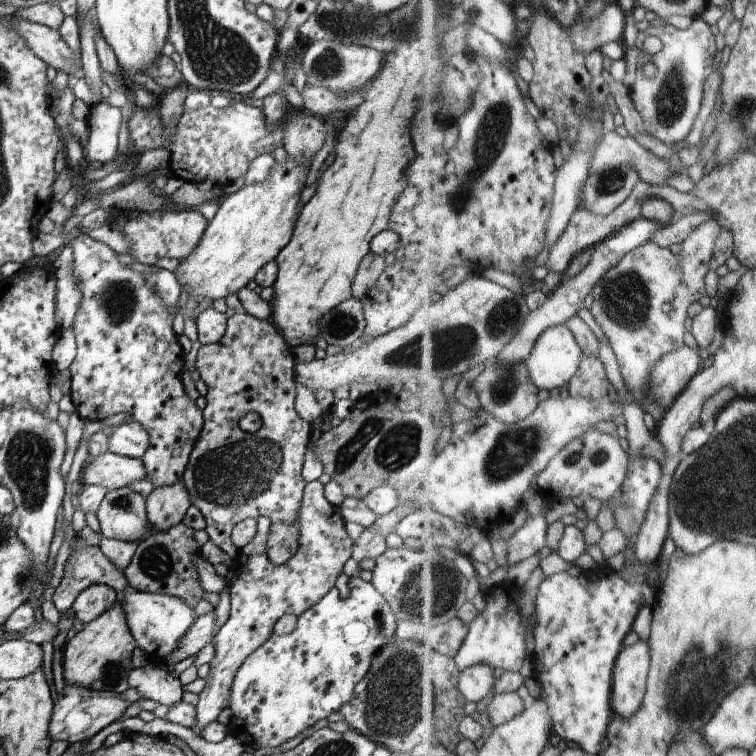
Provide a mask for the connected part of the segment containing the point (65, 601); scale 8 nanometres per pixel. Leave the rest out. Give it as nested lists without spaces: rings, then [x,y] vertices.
[[[98,547],[74,548],[66,562],[64,578],[54,592],[56,609],[60,613],[68,611],[86,588],[98,584],[106,584],[117,591],[129,586],[124,570],[108,560]]]

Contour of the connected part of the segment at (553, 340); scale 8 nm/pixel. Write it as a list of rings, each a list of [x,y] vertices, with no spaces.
[[[568,323],[554,326],[538,340],[538,346],[529,360],[532,378],[542,390],[551,391],[556,388],[562,390],[563,386],[570,384],[576,374],[580,372],[582,362],[586,358],[585,354],[582,344],[576,338],[576,332],[568,326]]]

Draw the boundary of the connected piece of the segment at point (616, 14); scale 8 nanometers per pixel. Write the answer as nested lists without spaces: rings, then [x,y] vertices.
[[[616,2],[594,20],[582,19],[572,30],[572,40],[578,52],[590,54],[601,50],[604,44],[620,43],[625,40],[624,34],[628,24],[626,16],[628,15],[624,14],[624,8]]]

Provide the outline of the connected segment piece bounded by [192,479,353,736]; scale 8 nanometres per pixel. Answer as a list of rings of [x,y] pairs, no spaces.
[[[320,479],[306,484],[302,504],[300,510],[298,510],[298,518],[296,518],[296,526],[298,526],[298,532],[300,532],[300,536],[298,536],[298,552],[286,564],[274,566],[270,562],[270,558],[266,556],[266,540],[268,540],[270,524],[266,516],[257,519],[256,536],[250,540],[247,546],[237,550],[237,558],[231,562],[233,577],[230,578],[231,585],[229,587],[231,602],[230,618],[220,625],[212,642],[216,648],[216,654],[214,654],[214,658],[212,658],[212,662],[209,664],[210,674],[205,678],[206,687],[198,695],[199,699],[195,707],[196,724],[192,726],[192,730],[196,734],[202,736],[204,726],[208,726],[210,722],[217,720],[220,712],[225,708],[229,708],[230,686],[232,686],[232,680],[236,676],[236,670],[242,666],[242,662],[256,648],[260,648],[264,642],[268,641],[268,638],[273,634],[272,630],[276,622],[286,614],[292,614],[296,617],[300,616],[308,608],[312,608],[314,604],[320,602],[338,584],[337,578],[342,574],[344,565],[351,558],[353,540],[348,536],[344,528],[345,524],[342,520],[341,508],[330,505],[330,502],[324,497],[324,487]]]

